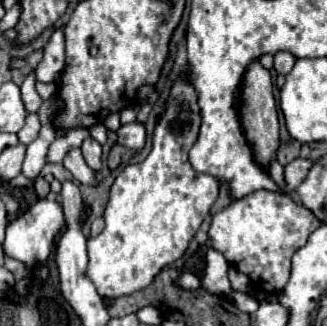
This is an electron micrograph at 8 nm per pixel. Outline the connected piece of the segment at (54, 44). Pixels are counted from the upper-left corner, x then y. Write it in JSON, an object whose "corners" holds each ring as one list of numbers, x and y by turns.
{"corners":[[57,27,43,49,43,59,37,65,37,79,43,83,57,81,61,67,65,65,65,27]]}

